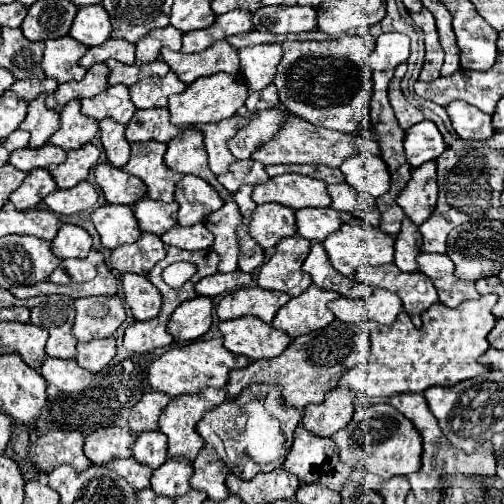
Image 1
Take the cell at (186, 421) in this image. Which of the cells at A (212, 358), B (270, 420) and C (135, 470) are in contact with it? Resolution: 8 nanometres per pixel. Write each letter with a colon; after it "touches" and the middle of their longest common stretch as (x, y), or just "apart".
A: touches (198, 391)
B: touches (201, 419)
C: apart

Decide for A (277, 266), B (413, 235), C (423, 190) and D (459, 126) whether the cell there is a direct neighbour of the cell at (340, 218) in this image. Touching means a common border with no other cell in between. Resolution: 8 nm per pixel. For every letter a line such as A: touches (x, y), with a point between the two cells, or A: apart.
A: touches (303, 237)
B: apart
C: apart
D: apart

